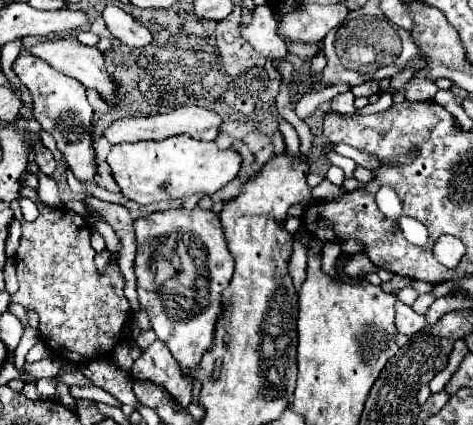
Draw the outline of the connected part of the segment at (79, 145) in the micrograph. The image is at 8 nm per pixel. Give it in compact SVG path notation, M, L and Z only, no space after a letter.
M38 59L38 75L34 77L18 77L28 89L34 99L34 117L42 125L44 131L48 131L56 143L58 149L64 153L66 163L70 165L74 177L82 183L96 185L98 181L98 165L94 161L94 147L92 147L92 135L90 135L90 121L92 121L92 105L86 99L86 89L82 83L78 83L72 77L66 77L64 73L56 71L46 61Z

